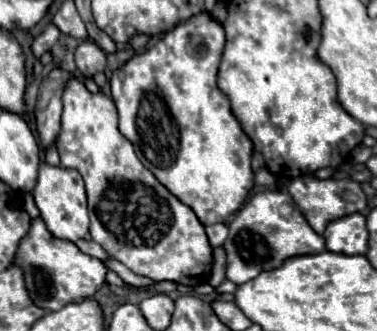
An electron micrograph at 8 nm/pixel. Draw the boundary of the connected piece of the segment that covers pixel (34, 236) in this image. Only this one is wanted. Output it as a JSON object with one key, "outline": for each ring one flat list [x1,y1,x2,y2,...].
{"outline":[[35,219,31,223,29,235,25,237,25,241,21,241,17,251,17,263,23,267,29,295,33,297,35,305,41,305,47,313,57,311,67,303,93,297,105,281,107,273,103,261,97,261,95,257,89,257,87,253,79,251,77,245,71,241,53,237,41,219]]}

